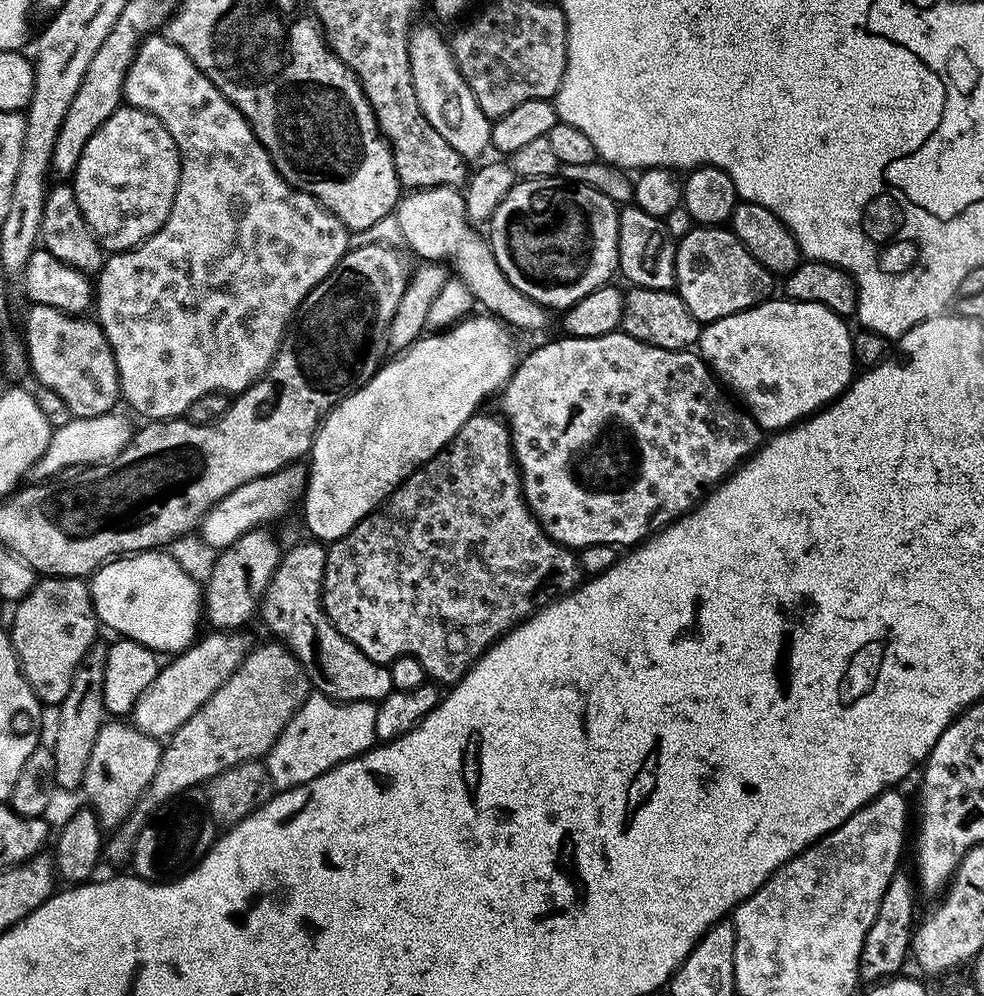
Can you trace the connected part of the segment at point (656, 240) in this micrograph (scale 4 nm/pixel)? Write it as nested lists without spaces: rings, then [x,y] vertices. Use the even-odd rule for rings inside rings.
[[[635,206],[620,208],[618,222],[618,269],[629,285],[650,290],[673,291],[675,282],[675,252],[677,241],[668,233],[665,221]]]

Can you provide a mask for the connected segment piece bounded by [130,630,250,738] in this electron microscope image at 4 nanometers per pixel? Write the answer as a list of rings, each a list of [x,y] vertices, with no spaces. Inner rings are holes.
[[[212,630],[209,633],[209,636],[201,635],[183,652],[173,655],[169,659],[172,661],[164,669],[161,667],[157,671],[154,682],[146,686],[146,690],[140,695],[130,713],[131,723],[137,730],[155,738],[171,736],[244,661],[250,644],[247,644],[237,631]]]

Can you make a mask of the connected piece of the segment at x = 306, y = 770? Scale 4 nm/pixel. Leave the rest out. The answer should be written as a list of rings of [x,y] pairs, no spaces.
[[[309,694],[300,709],[290,718],[282,734],[268,751],[266,767],[272,787],[276,790],[302,786],[334,766],[355,756],[361,756],[377,743],[374,730],[376,704],[370,700],[346,702],[328,696]]]

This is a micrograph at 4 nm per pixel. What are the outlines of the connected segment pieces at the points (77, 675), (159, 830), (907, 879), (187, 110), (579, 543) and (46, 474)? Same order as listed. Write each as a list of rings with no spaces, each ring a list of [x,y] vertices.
[[[100,646],[89,648],[72,676],[66,698],[57,705],[56,728],[52,751],[55,756],[53,783],[60,789],[77,791],[83,780],[83,772],[94,746],[96,736],[106,720],[104,711],[104,657],[105,649]]]
[[[184,794],[179,798],[173,798],[156,813],[155,817],[148,821],[148,825],[140,831],[140,837],[136,840],[136,849],[132,855],[131,867],[135,875],[142,880],[153,882],[167,882],[184,876],[191,868],[196,867],[197,862],[203,858],[212,845],[218,839],[218,828],[207,807],[196,800],[191,800],[191,795]]]
[[[905,867],[896,868],[894,876],[890,878],[890,885],[882,896],[882,903],[878,906],[873,926],[867,931],[866,941],[863,942],[861,969],[876,976],[875,979],[892,978],[899,975],[905,962],[908,962],[914,931],[914,906],[916,904],[916,882]]]
[[[153,34],[144,37],[137,48],[134,58],[130,62],[130,70],[124,79],[124,95],[123,103],[129,108],[141,108],[144,112],[150,113],[154,118],[158,118],[162,122],[162,126],[166,126],[166,130],[170,130],[170,138],[174,138],[176,149],[180,151],[180,181],[178,182],[178,190],[174,194],[174,202],[170,206],[170,214],[166,218],[166,222],[158,231],[150,238],[146,238],[136,248],[131,248],[125,252],[113,252],[105,259],[103,266],[100,267],[98,275],[94,280],[94,316],[100,325],[100,329],[106,334],[106,342],[110,342],[110,350],[114,354],[114,362],[118,366],[118,378],[120,379],[120,395],[123,403],[129,404],[134,411],[140,416],[145,416],[145,421],[153,420],[175,420],[183,417],[190,406],[194,406],[194,402],[198,402],[198,398],[202,398],[211,392],[222,392],[225,394],[239,394],[245,392],[247,388],[263,376],[264,371],[270,366],[270,362],[275,358],[276,353],[280,351],[280,344],[284,341],[284,332],[288,328],[288,323],[292,321],[292,315],[295,314],[296,308],[306,298],[306,294],[310,294],[310,290],[314,290],[314,286],[318,286],[318,282],[322,282],[322,278],[326,278],[330,274],[330,270],[334,270],[334,266],[342,259],[345,252],[350,247],[350,233],[339,218],[334,214],[330,214],[322,207],[319,200],[315,200],[310,194],[306,194],[302,190],[293,188],[287,184],[282,178],[282,174],[278,174],[278,170],[271,161],[270,154],[263,148],[262,142],[255,136],[254,130],[248,124],[248,119],[244,117],[235,104],[232,104],[224,97],[214,82],[210,82],[210,78],[206,78],[206,74],[202,74],[202,70],[198,70],[198,66],[194,66],[194,62],[190,62],[190,58],[178,46],[174,46],[174,42],[170,42],[163,34]]]
[[[623,330],[598,338],[578,338],[567,334],[561,337],[561,340],[552,340],[549,344],[534,349],[525,360],[523,357],[517,363],[512,377],[499,393],[498,412],[512,434],[512,452],[516,456],[516,466],[520,470],[520,485],[524,488],[524,500],[528,503],[531,512],[536,515],[538,523],[544,527],[545,534],[551,540],[563,544],[565,548],[581,550],[599,544],[615,546],[643,544],[649,536],[661,532],[663,528],[679,520],[685,512],[692,511],[721,480],[731,476],[749,456],[759,450],[762,443],[760,425],[751,414],[728,401],[729,393],[695,351],[659,348],[656,344],[647,344],[638,338],[627,336]]]
[[[113,410],[94,418],[68,418],[61,428],[53,427],[46,450],[42,450],[42,458],[38,458],[32,465],[31,479],[48,482],[69,470],[90,468],[122,454],[124,447],[132,440],[134,424],[118,413],[119,411]]]

